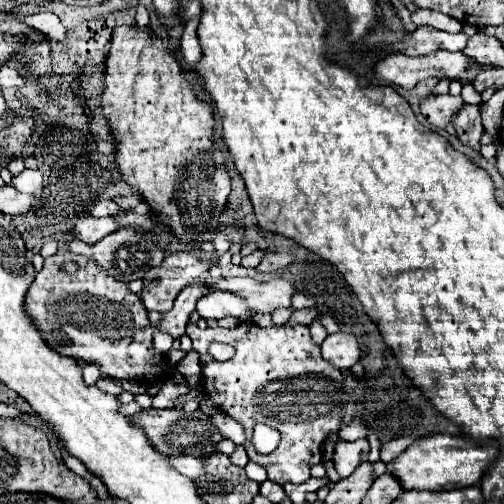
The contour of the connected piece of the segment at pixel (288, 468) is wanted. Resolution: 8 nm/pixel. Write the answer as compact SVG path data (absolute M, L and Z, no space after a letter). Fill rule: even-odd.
M190 322L186 336L192 340L192 348L200 356L204 392L218 410L242 424L248 458L264 466L268 480L276 484L306 482L310 478L310 466L320 462L320 446L324 438L330 432L338 432L354 418L364 416L368 400L374 398L374 390L366 388L366 378L358 380L348 370L338 370L322 358L320 346L312 344L306 326L260 328L250 322L238 324L232 330L220 326L200 330ZM210 342L234 346L234 358L228 362L214 360L208 352ZM258 422L268 424L282 436L278 448L268 456L258 454L250 444L252 428Z

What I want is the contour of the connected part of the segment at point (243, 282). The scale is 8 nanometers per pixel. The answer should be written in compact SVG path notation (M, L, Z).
M208 278L204 280L208 284L208 290L224 290L232 292L236 296L244 296L248 308L254 314L260 312L272 312L276 308L288 308L292 294L296 288L280 278L268 280L268 282L256 282L252 278Z

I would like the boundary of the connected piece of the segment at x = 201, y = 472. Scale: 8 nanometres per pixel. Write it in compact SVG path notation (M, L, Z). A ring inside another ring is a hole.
M168 456L172 468L176 468L180 474L188 474L188 478L196 480L196 478L204 478L206 470L202 466L200 458L194 456Z

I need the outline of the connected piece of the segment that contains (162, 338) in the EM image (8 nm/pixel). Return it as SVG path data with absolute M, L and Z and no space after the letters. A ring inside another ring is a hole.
M154 326L154 348L156 352L160 354L166 354L170 348L172 348L172 338L168 338L164 332L160 332L156 326Z

